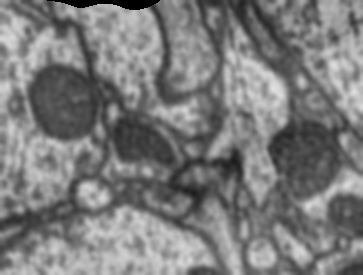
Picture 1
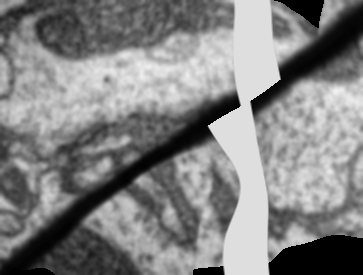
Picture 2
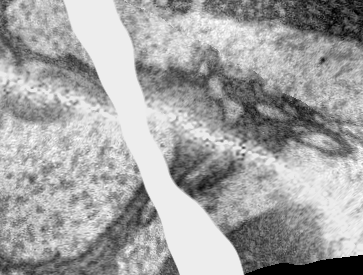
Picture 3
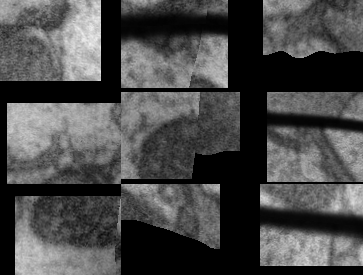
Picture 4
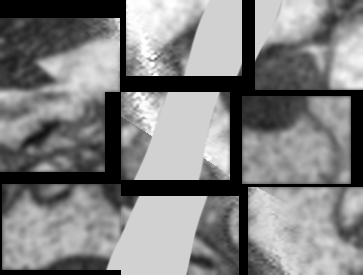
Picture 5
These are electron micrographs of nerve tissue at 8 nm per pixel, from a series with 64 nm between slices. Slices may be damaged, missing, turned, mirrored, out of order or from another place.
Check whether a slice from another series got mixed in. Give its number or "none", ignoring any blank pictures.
1

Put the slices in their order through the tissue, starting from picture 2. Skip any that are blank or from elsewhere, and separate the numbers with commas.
2, 3, 5, 4

